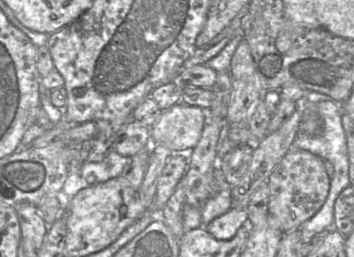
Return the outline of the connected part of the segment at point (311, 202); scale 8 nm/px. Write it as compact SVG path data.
M289 150L267 179L269 202L267 222L282 232L299 229L323 206L330 188L324 160L307 150Z

